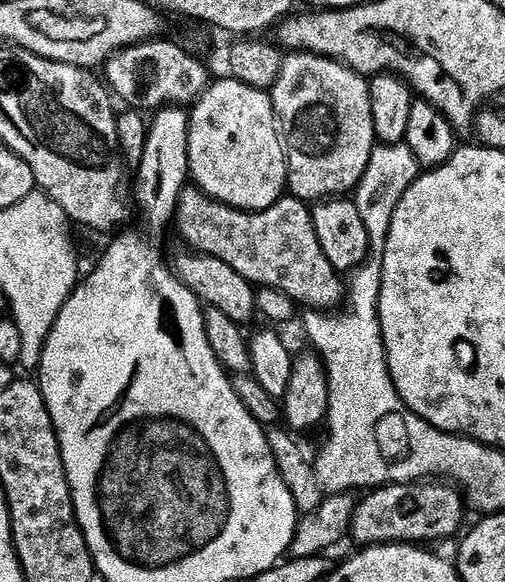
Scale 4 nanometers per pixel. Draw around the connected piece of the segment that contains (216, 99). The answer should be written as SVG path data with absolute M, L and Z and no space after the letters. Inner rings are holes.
M229 77L215 78L210 86L206 88L206 91L189 108L188 114L190 116L190 132L188 133L189 178L196 184L198 190L204 192L205 195L209 195L211 199L218 199L221 203L236 208L237 211L266 211L272 205L276 205L278 199L283 198L288 187L286 144L282 142L282 132L278 126L278 117L274 113L274 100L270 91L261 91L252 85L244 85L240 81Z

